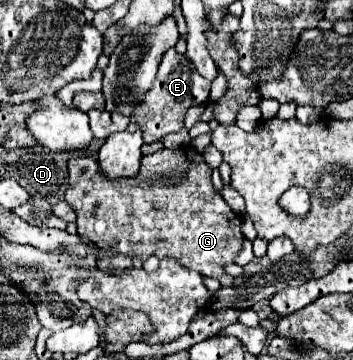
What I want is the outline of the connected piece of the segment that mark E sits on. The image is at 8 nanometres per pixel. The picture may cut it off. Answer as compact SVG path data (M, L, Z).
M172 47L162 57L158 75L152 83L152 89L146 91L146 97L142 97L142 103L134 109L134 113L130 117L130 125L136 127L136 129L138 127L142 129L144 143L154 143L154 141L160 141L164 135L168 135L172 131L180 131L184 127L186 111L192 105L206 103L208 99L210 99L210 81L202 79L202 75L198 75L198 71L190 63L190 59L186 59L186 55L180 55Z

